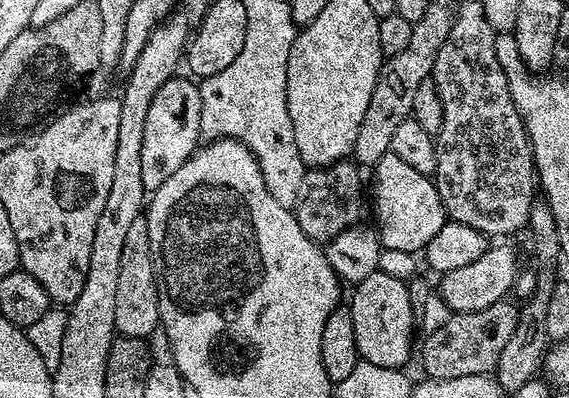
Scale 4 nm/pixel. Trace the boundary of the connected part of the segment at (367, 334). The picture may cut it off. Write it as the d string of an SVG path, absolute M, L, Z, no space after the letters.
M381 272L366 276L366 280L355 283L350 299L354 316L354 340L358 344L361 359L381 368L399 370L407 367L408 357L413 357L410 301L407 285L402 279Z

